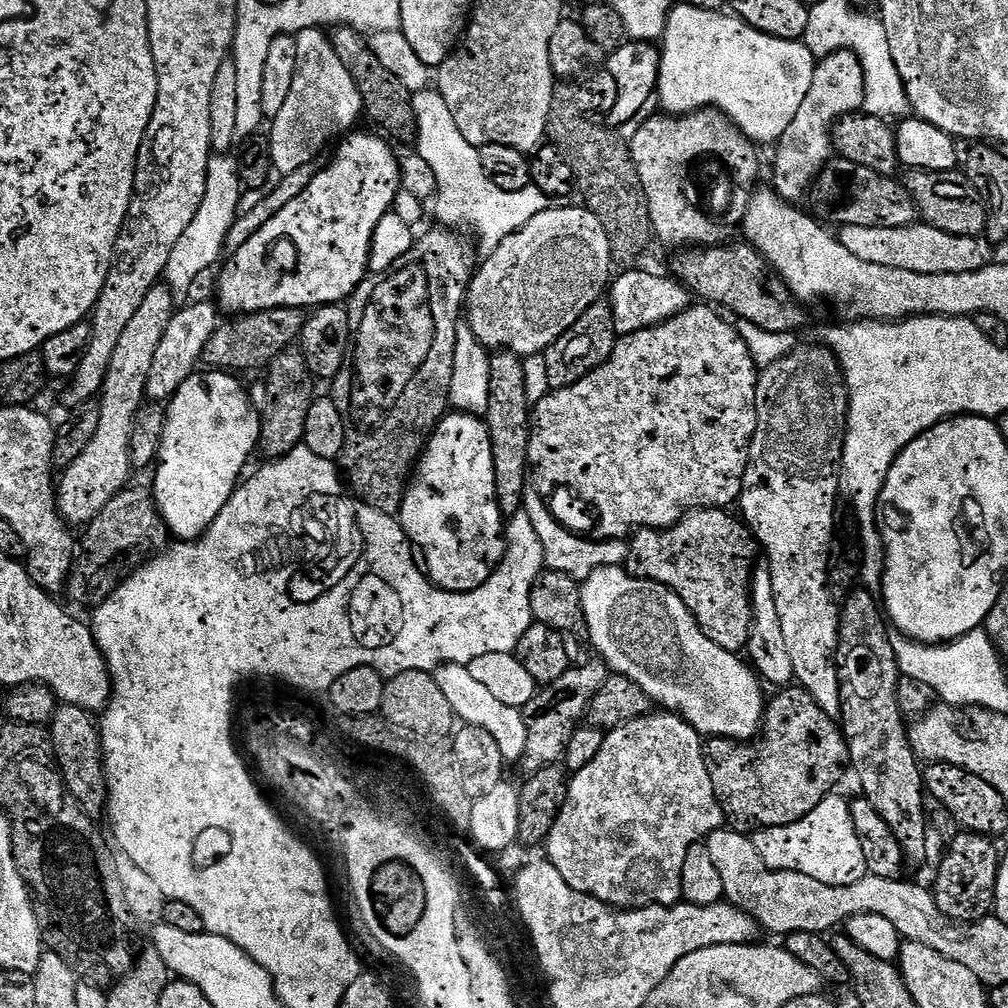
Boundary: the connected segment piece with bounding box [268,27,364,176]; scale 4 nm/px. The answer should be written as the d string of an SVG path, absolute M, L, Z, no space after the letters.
M319 27L307 28L295 33L297 46L297 66L294 70L294 84L290 86L290 95L286 98L282 110L271 121L272 136L268 149L272 155L272 167L280 176L288 176L302 166L312 164L315 156L331 142L345 134L351 133L362 120L364 103L362 94L358 94L358 86L354 78L350 78L350 70L338 62L338 54L334 54L334 46L327 35L323 36Z

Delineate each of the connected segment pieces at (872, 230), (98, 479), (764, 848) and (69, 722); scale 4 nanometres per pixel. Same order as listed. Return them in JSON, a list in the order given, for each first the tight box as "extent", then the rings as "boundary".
[{"extent":[838,222,986,274],"boundary":[[[917,222],[911,228],[843,226],[839,229],[838,238],[850,254],[863,256],[878,266],[894,266],[914,270],[918,274],[966,274],[983,268],[986,263],[979,239],[946,234],[923,222]]]},{"extent":[56,286,174,526],"boundary":[[[157,286],[142,298],[142,306],[138,306],[134,318],[126,325],[118,347],[114,349],[114,358],[110,358],[110,366],[106,370],[104,385],[100,387],[98,403],[98,430],[94,430],[94,438],[90,438],[90,446],[74,458],[69,468],[63,469],[56,488],[56,507],[64,517],[65,525],[87,526],[92,519],[129,483],[128,475],[134,472],[130,462],[130,434],[134,426],[134,418],[140,405],[145,403],[146,378],[150,372],[150,362],[154,360],[154,350],[166,334],[166,326],[170,326],[170,318],[174,311],[174,293],[167,286]]]},{"extent":[754,794,869,886],"boundary":[[[839,794],[818,802],[818,806],[798,822],[755,833],[754,843],[762,862],[774,870],[810,874],[810,878],[818,878],[818,882],[834,886],[850,886],[850,882],[858,882],[869,875],[862,844],[854,834],[849,801],[844,801]]]},{"extent":[46,703,108,818],"boundary":[[[57,703],[51,724],[46,731],[58,771],[64,777],[67,795],[73,796],[80,808],[93,818],[103,817],[108,803],[108,785],[104,783],[104,758],[100,746],[100,729],[93,713],[78,706]]]}]

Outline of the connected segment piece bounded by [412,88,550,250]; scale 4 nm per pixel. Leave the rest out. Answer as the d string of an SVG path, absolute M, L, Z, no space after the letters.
M427 88L412 95L416 120L416 152L429 163L434 171L436 216L441 225L449 230L469 228L480 236L484 250L497 248L507 236L514 234L530 218L542 214L550 207L550 197L537 187L528 185L522 191L504 191L486 178L482 168L479 147L470 144L456 127L456 122L445 100L435 89Z

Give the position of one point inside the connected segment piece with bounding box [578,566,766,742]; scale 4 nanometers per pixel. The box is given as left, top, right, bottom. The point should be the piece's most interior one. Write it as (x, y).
(640, 630)

